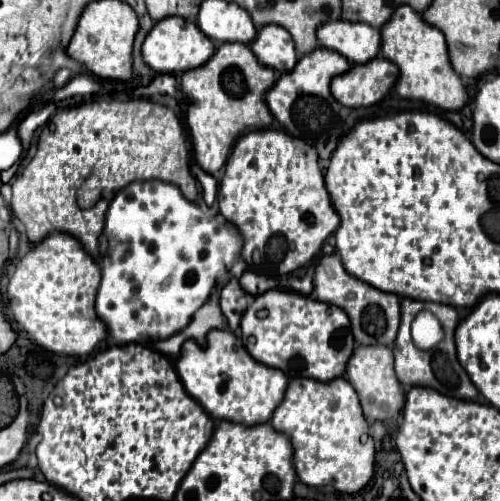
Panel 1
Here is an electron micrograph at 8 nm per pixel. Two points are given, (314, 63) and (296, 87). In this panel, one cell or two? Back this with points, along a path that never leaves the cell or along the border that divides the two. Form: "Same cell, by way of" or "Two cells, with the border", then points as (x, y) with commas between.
Same cell, by way of (310, 76)

